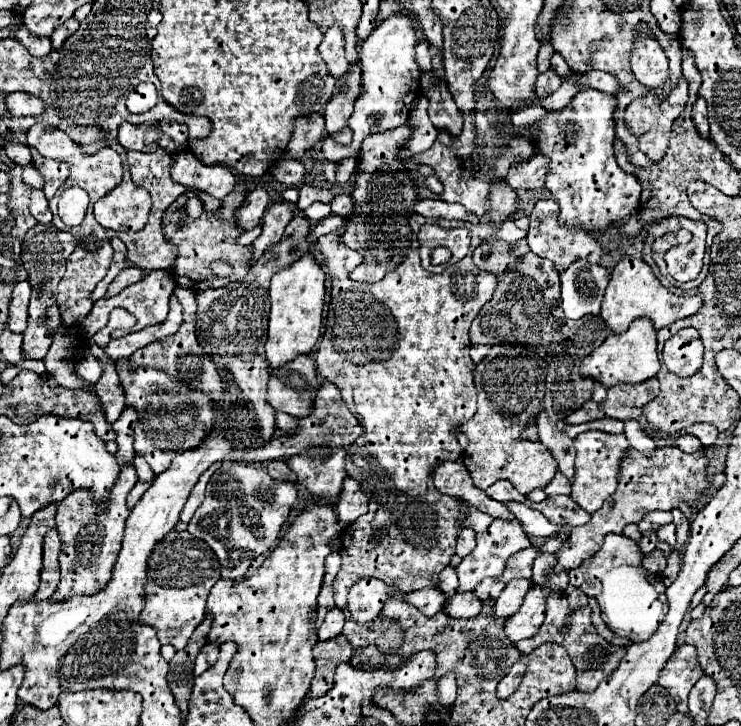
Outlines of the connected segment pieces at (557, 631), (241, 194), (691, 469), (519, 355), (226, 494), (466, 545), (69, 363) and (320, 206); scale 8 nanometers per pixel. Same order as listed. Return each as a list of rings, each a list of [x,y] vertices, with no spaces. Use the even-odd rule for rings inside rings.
[[[549,593],[543,625],[539,627],[539,631],[533,637],[529,637],[525,641],[519,641],[517,649],[521,653],[531,653],[537,645],[547,643],[547,641],[559,643],[567,649],[567,653],[569,653],[569,657],[575,665],[575,671],[577,671],[577,689],[581,689],[581,691],[595,691],[597,685],[617,669],[617,663],[623,659],[623,655],[627,651],[627,647],[617,647],[617,645],[607,643],[595,631],[595,627],[591,623],[591,607],[589,605],[571,611],[569,601],[563,593]]]
[[[242,183],[236,185],[235,193],[229,193],[223,199],[223,209],[219,213],[215,213],[215,215],[201,213],[201,217],[197,217],[197,219],[191,219],[185,213],[185,201],[189,197],[191,197],[189,193],[179,195],[163,213],[163,235],[177,249],[173,269],[169,271],[173,281],[191,291],[209,291],[209,289],[225,287],[229,281],[241,281],[251,269],[251,245],[237,243],[237,237],[243,233],[243,229],[237,225],[237,219],[235,219],[239,207],[243,205],[243,199],[245,199],[245,186]],[[213,259],[225,259],[227,263],[231,263],[235,269],[233,277],[229,277],[229,279],[215,277],[209,269],[209,263]]]
[[[665,445],[655,451],[653,457],[643,457],[639,451],[631,449],[627,457],[621,461],[621,471],[619,471],[619,487],[617,491],[603,503],[603,507],[595,513],[591,513],[591,521],[583,527],[573,527],[569,531],[569,539],[563,543],[561,551],[557,553],[557,567],[555,571],[561,569],[573,569],[579,567],[599,545],[603,543],[603,537],[607,533],[623,533],[625,525],[629,523],[639,523],[649,511],[671,511],[673,507],[679,505],[679,501],[685,503],[695,503],[697,501],[697,491],[703,491],[707,487],[705,481],[705,467],[707,467],[707,457],[703,451],[697,453],[683,453],[675,445]]]
[[[503,345],[503,355],[495,355],[495,347],[491,347],[487,357],[475,365],[477,413],[459,429],[469,437],[463,463],[479,489],[487,489],[497,479],[507,479],[519,493],[527,495],[531,489],[543,489],[557,473],[557,461],[541,441],[519,437],[531,421],[537,421],[545,397],[545,379],[545,361],[523,345]]]
[[[223,461],[221,469],[217,469],[207,483],[207,495],[191,519],[189,533],[197,539],[203,539],[215,551],[215,555],[221,561],[223,579],[239,579],[239,577],[245,577],[245,571],[249,569],[255,557],[259,557],[263,551],[275,545],[279,531],[283,523],[287,521],[295,499],[297,499],[297,487],[293,481],[273,481],[267,477],[267,471],[261,467],[245,465],[245,463],[241,465],[235,461]]]
[[[465,527],[465,529],[459,533],[457,555],[459,555],[459,557],[465,557],[465,555],[469,555],[473,549],[475,549],[475,531],[469,529],[469,527]]]
[[[61,323],[59,331],[53,337],[49,353],[43,359],[47,375],[51,375],[62,387],[89,387],[87,381],[83,381],[75,371],[75,363],[81,359],[83,347],[87,347],[87,337],[83,335],[83,329],[79,325]]]
[[[313,203],[311,207],[307,207],[307,211],[303,211],[307,219],[311,221],[321,221],[323,217],[327,217],[331,213],[331,205],[329,203]]]

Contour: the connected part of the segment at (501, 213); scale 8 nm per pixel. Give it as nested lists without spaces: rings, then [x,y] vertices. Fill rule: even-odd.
[[[499,181],[497,185],[491,187],[489,201],[491,201],[491,221],[493,223],[505,221],[507,217],[511,217],[513,213],[517,213],[517,209],[519,209],[515,189],[511,189],[503,181]]]

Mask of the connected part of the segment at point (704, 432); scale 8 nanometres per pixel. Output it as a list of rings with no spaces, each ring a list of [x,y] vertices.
[[[695,423],[693,426],[678,432],[678,435],[681,436],[681,434],[684,433],[689,433],[695,435],[695,437],[699,437],[701,443],[703,443],[703,447],[713,445],[715,439],[717,439],[717,435],[719,435],[719,431],[709,423]]]

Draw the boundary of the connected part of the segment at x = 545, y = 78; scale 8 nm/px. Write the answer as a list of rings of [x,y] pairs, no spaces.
[[[545,71],[537,77],[537,83],[535,83],[535,93],[539,97],[547,97],[551,95],[553,91],[557,91],[561,87],[561,77],[555,73],[555,71]]]

